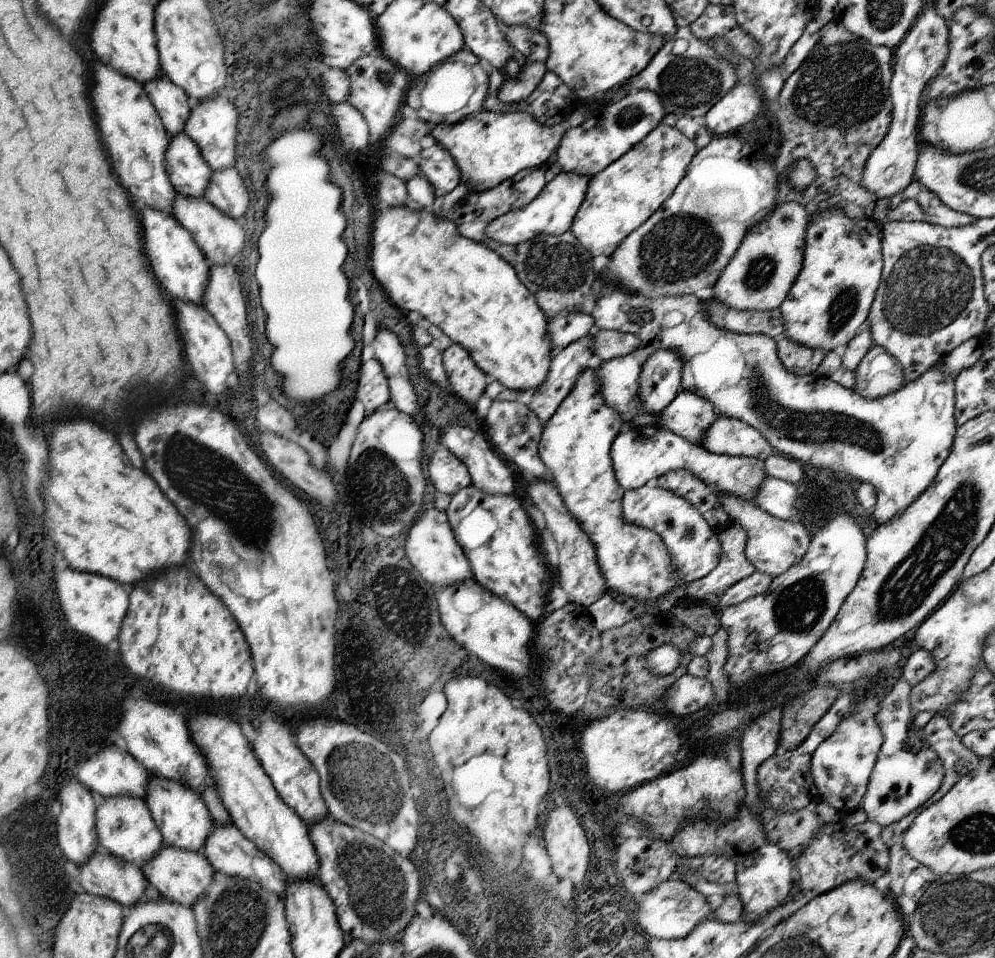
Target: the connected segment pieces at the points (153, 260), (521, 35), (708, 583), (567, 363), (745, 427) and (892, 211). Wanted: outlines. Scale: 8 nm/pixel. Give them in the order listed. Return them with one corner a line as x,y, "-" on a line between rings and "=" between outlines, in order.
147,206
141,208
141,224
145,224
145,252
149,252
149,264
153,264
153,272
157,272
157,280
161,280
167,294
197,306
203,304
211,268
191,232
181,226
171,212
161,212
=
503,26
503,36
513,50
521,50
529,62
545,62
549,56
549,42
539,30
527,26
=
731,524
725,532
721,532
721,534
717,536
717,542
719,542
719,548
721,548
721,554
719,554
719,562
717,562
717,566
715,566
709,574
705,574
703,578
693,580
693,582
691,582
691,588
685,586
685,584
683,584
683,586
675,586
671,592
677,594
677,600
683,600
685,596
689,596
689,598
693,598
693,600
705,602
709,608
715,610
715,606
719,604
719,598
723,596
723,592
725,592
727,588
731,588
731,586
737,584
739,580
743,580
743,578
747,578
747,576
751,576
751,574
755,572
753,564
745,558
747,534
745,534
745,530
743,530
741,526
=
587,334
585,338
569,344
563,348
549,366
547,378
537,388
539,392
533,392
527,408
537,416
539,424
545,426
547,420
555,414
563,398
573,390
573,384
577,378
589,368
595,366
599,360
595,360
591,350
593,338
=
717,416
713,426
707,428
701,446
711,454
745,456
763,462
773,454
771,444
765,440
761,432
757,432
753,426
741,420
725,416
=
913,178
899,194
893,194
889,198
881,198
877,200
877,206
873,210
871,216
877,224
885,224
885,222
927,222
933,226
941,226
941,228
963,228
963,226
971,226
977,222
977,218
969,216
969,214
961,214
951,210
949,206
945,206
939,196
935,196
929,188
923,188
923,184

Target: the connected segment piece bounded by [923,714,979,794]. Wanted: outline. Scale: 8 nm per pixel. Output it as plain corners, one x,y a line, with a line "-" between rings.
933,714
933,718
925,724
923,740
931,750
939,752
939,758
943,762
945,774
943,774
943,786
939,788
939,794
947,794
963,776
971,774
977,768
979,756
963,746
961,736
957,736
951,730
943,714

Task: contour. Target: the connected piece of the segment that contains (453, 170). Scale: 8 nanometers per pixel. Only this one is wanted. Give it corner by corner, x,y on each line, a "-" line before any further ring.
433,144
431,148
423,150
421,160
421,176
427,178
429,184
435,188
435,198
449,194
461,184
461,172
443,146

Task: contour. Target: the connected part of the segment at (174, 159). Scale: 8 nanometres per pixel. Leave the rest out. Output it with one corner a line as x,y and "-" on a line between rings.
185,134
169,138
167,146
167,174
177,194
189,198
203,198
211,182
211,168
201,156
201,148

